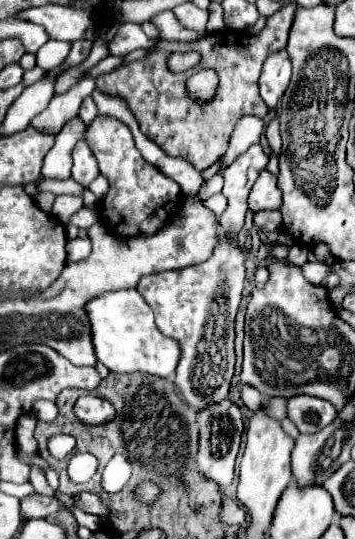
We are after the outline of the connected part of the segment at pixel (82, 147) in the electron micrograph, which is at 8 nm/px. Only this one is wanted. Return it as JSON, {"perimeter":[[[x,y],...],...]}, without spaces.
{"perimeter":[[[86,138],[78,140],[78,144],[72,150],[72,158],[74,158],[74,166],[72,166],[72,178],[82,184],[88,186],[100,172],[98,172],[98,162],[86,142]]]}

